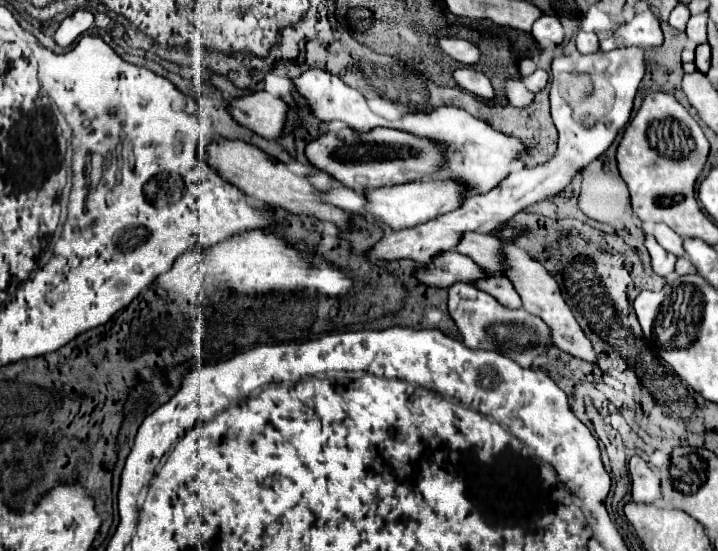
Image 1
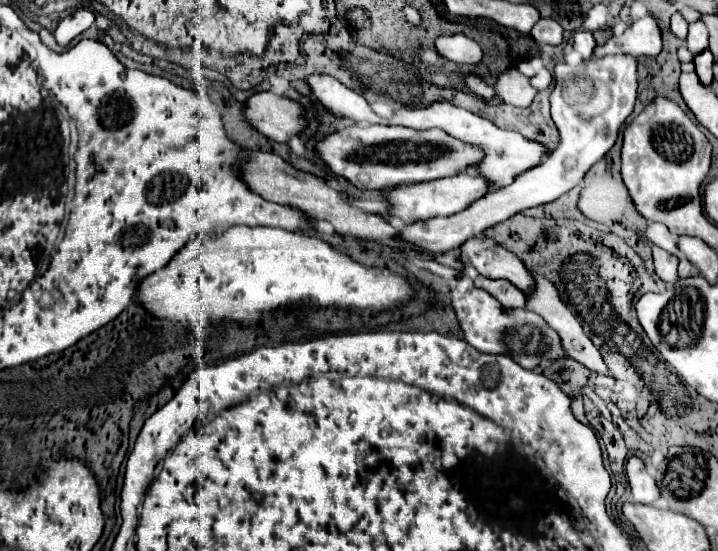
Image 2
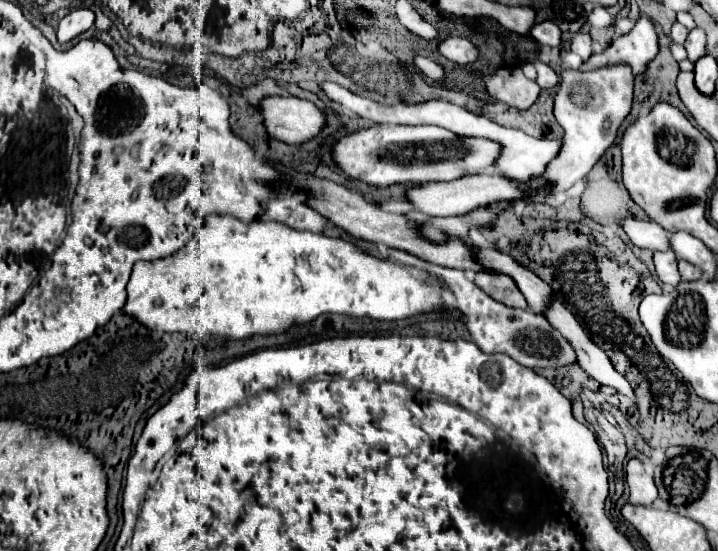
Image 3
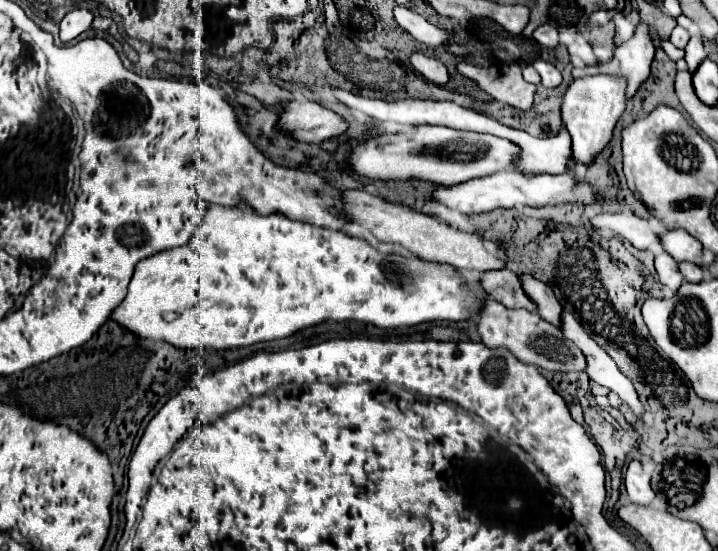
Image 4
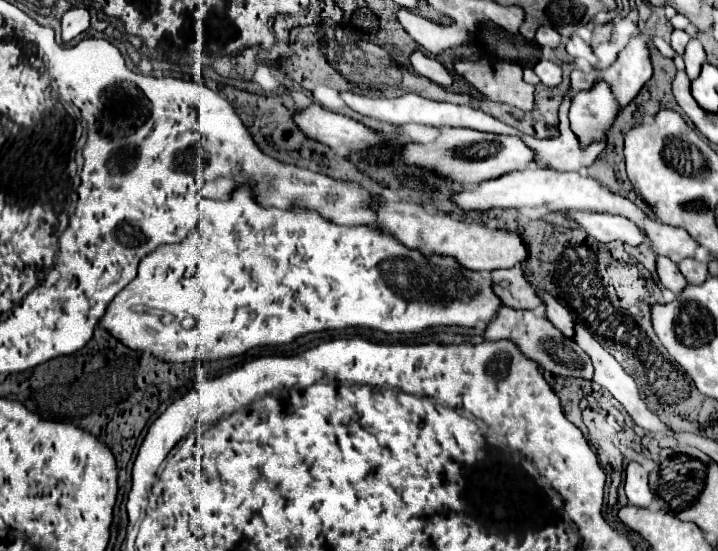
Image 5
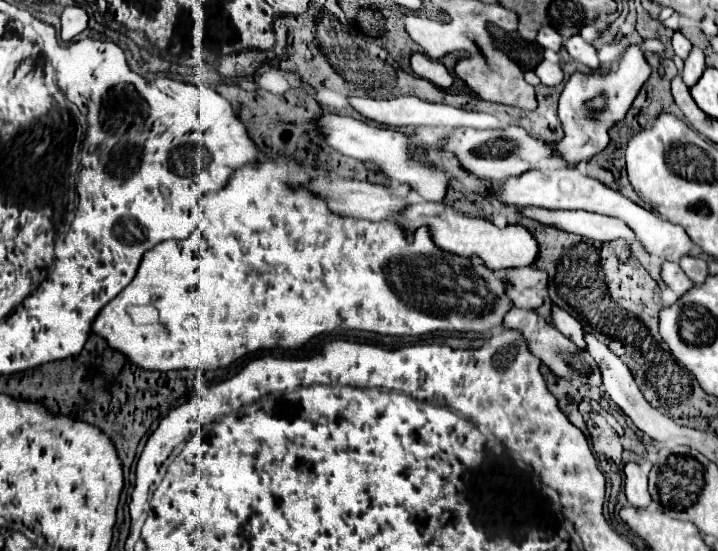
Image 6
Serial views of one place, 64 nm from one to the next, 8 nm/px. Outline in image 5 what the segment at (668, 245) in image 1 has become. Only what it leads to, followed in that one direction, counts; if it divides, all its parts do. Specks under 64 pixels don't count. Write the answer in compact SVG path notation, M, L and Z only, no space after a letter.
M568 212L568 218L574 220L580 230L596 238L598 242L622 240L632 246L648 242L644 232L640 232L640 228L632 224L632 220L624 220L624 216L608 216L598 212Z

